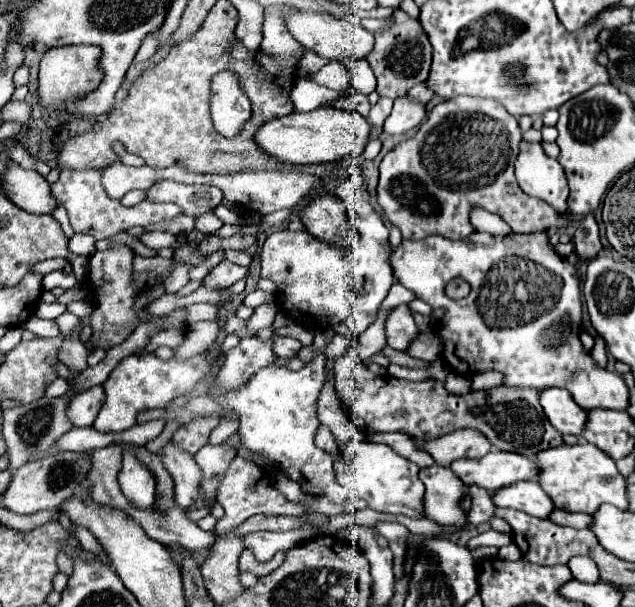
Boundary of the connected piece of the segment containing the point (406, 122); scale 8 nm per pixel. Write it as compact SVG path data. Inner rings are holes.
M398 96L394 100L392 114L384 122L384 130L388 136L398 136L410 132L426 118L426 104L414 100L410 96Z

